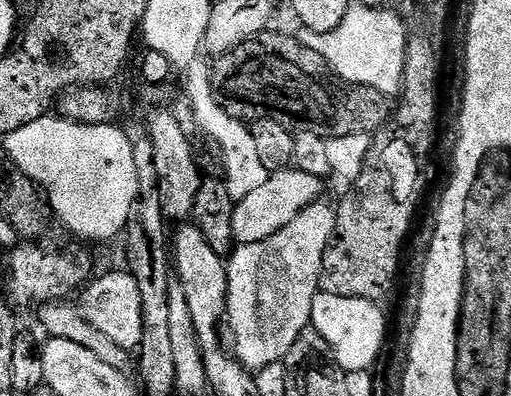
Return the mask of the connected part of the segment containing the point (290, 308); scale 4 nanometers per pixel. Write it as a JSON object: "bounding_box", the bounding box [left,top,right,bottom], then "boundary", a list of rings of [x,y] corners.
{"bounding_box":[225,200,335,372],"boundary":[[[318,200],[307,206],[303,211],[289,224],[276,232],[275,235],[269,235],[267,239],[263,239],[257,243],[245,243],[243,245],[236,245],[232,249],[229,257],[226,259],[227,263],[227,316],[225,319],[226,329],[231,329],[231,338],[235,341],[233,346],[233,353],[239,359],[239,363],[245,367],[246,370],[258,372],[263,370],[267,365],[275,363],[282,363],[286,359],[289,348],[293,348],[293,344],[299,337],[302,336],[304,330],[311,326],[311,313],[313,312],[313,300],[315,295],[320,293],[319,277],[321,276],[321,268],[323,267],[323,257],[327,251],[329,240],[335,231],[335,211],[334,205],[330,206],[326,200]]]}

